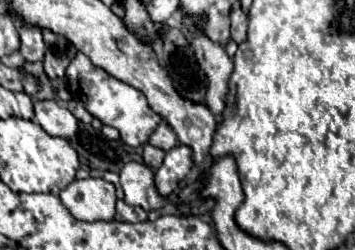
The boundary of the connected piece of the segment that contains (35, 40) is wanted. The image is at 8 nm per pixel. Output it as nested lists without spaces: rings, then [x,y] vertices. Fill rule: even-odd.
[[[24,24],[20,28],[20,54],[26,62],[38,62],[44,58],[44,52],[46,52],[46,46],[44,46],[44,40],[42,40],[42,30],[38,26],[32,26],[32,24]]]

